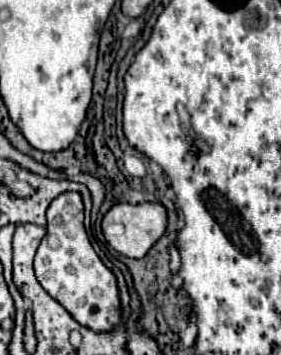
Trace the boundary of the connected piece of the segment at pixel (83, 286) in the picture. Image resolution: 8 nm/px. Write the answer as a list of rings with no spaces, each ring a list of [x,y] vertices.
[[[76,192],[60,194],[48,208],[48,234],[44,236],[36,258],[34,270],[42,288],[60,302],[74,320],[96,332],[112,330],[120,320],[120,300],[114,274],[102,264],[92,250],[84,230],[84,206]]]

